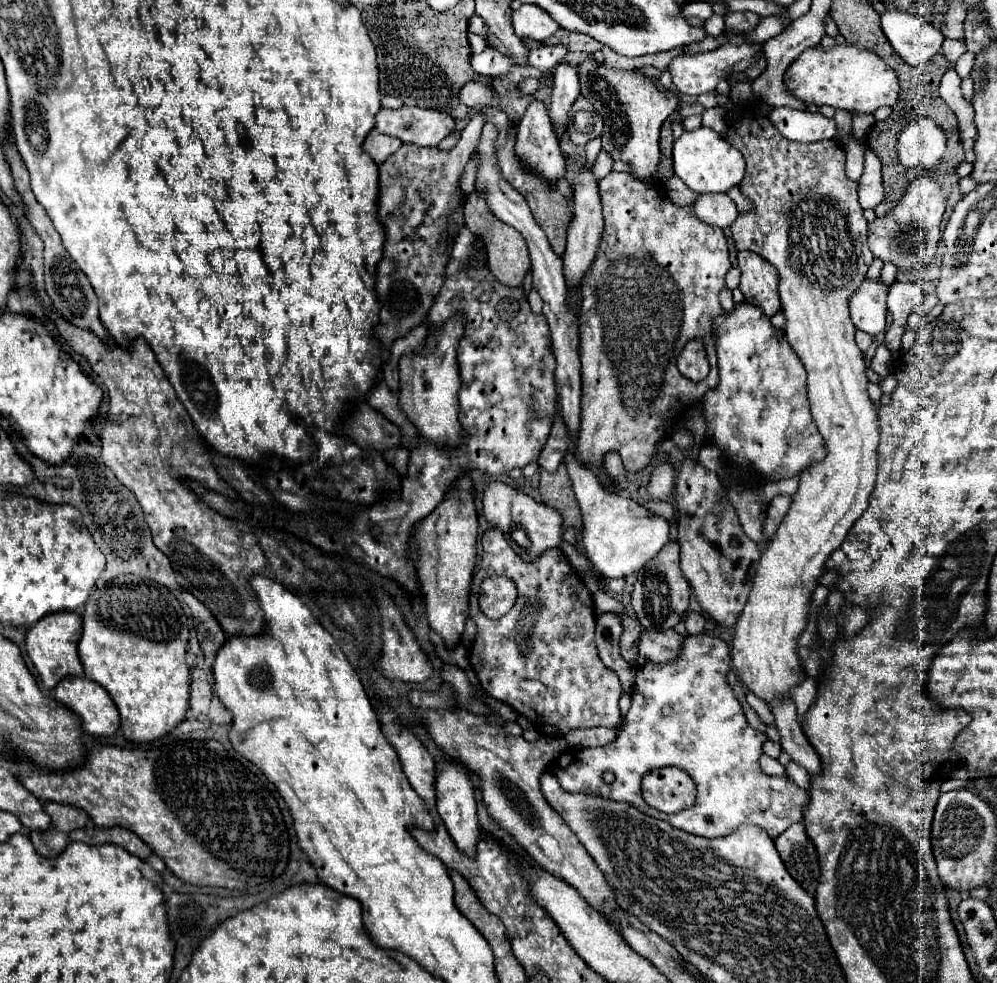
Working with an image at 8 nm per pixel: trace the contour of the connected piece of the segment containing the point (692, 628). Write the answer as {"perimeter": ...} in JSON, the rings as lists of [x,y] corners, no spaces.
{"perimeter":[[[691,613],[691,615],[687,615],[687,619],[685,619],[683,623],[685,623],[685,627],[687,627],[687,631],[689,631],[691,635],[698,635],[704,631],[705,621],[701,613]]]}

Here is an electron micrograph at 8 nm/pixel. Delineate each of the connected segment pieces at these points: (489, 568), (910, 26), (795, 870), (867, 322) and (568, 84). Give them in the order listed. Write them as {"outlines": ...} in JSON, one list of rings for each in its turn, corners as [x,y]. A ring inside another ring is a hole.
{"outlines":[[[[491,527],[483,533],[481,539],[483,545],[483,557],[481,567],[473,575],[471,595],[469,595],[469,613],[473,613],[473,621],[477,625],[477,641],[471,649],[469,661],[473,671],[477,673],[481,687],[495,697],[497,701],[503,701],[511,705],[517,713],[525,715],[533,727],[545,735],[545,737],[565,737],[571,729],[589,729],[589,727],[617,727],[621,721],[619,711],[619,697],[623,693],[619,677],[603,665],[603,661],[597,655],[595,645],[595,609],[593,609],[593,595],[585,587],[581,575],[571,567],[567,557],[561,553],[561,549],[549,549],[543,557],[539,557],[535,563],[525,563],[517,557],[517,553],[509,547],[505,535]],[[487,575],[503,575],[515,581],[519,597],[513,609],[501,617],[501,619],[487,619],[477,603],[479,595],[479,583]],[[533,601],[541,601],[541,607],[533,611]]],[[[887,9],[881,15],[881,29],[889,43],[909,65],[925,65],[943,45],[943,35],[919,15]]],[[[791,825],[775,839],[775,845],[789,875],[813,895],[819,883],[819,859],[803,825]]],[[[863,281],[849,303],[853,325],[869,335],[885,331],[887,323],[887,287],[881,281]]],[[[561,63],[553,71],[553,95],[551,95],[551,123],[553,129],[561,135],[567,127],[567,113],[579,97],[579,73],[571,63]]]]}

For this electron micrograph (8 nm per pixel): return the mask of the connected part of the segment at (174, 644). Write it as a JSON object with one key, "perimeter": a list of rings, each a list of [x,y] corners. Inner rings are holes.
{"perimeter":[[[119,575],[105,585],[95,587],[83,611],[83,635],[79,641],[79,657],[85,675],[107,689],[121,713],[121,731],[127,741],[155,741],[177,727],[189,709],[189,667],[185,663],[189,641],[187,615],[175,595],[159,585],[135,575]]]}

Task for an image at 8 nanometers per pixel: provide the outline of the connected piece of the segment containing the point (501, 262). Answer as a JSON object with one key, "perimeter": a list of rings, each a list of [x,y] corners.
{"perimeter":[[[473,191],[467,197],[465,207],[463,207],[463,215],[465,215],[467,229],[471,233],[481,235],[483,241],[485,241],[485,245],[487,245],[487,255],[489,255],[487,265],[489,265],[489,271],[493,273],[493,277],[501,285],[507,285],[507,287],[523,287],[523,279],[531,271],[531,259],[529,259],[529,251],[527,251],[527,243],[525,243],[523,235],[517,229],[511,229],[509,225],[499,223],[499,219],[495,219],[491,215],[491,211],[487,209],[485,199],[477,191]]]}

